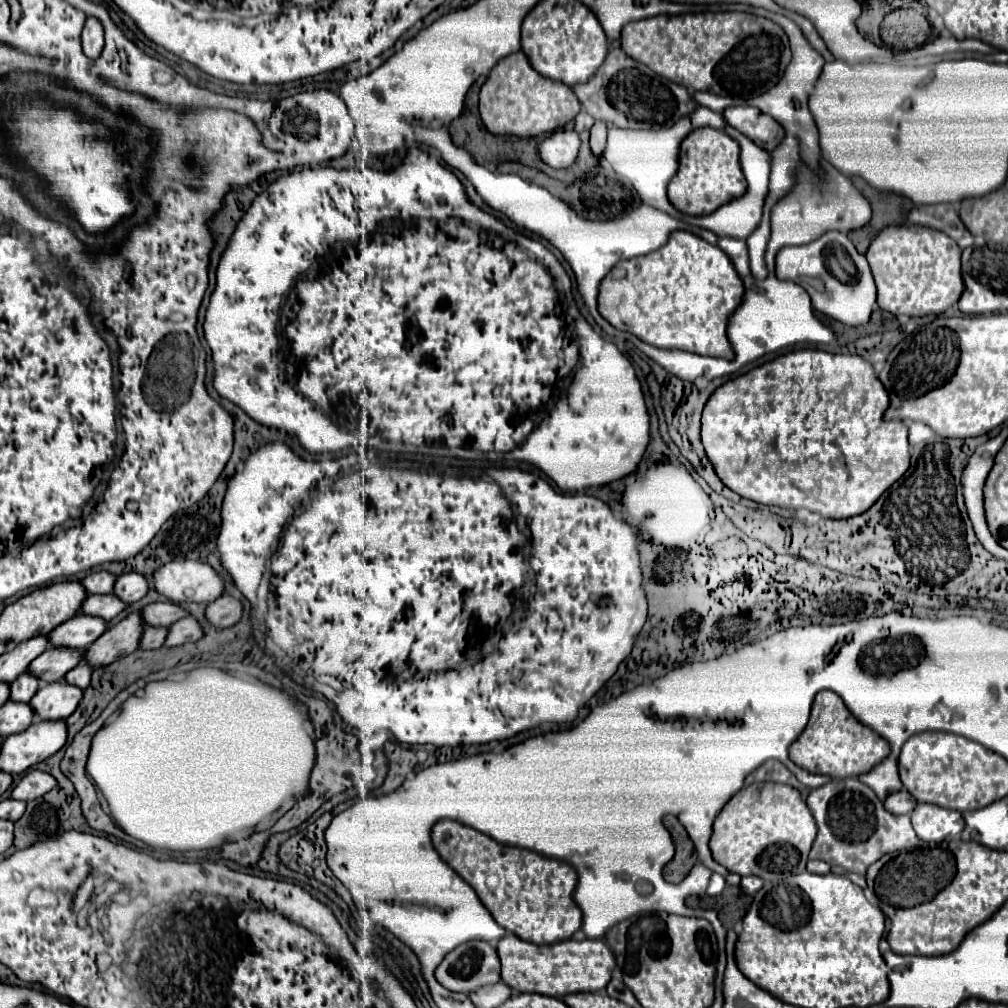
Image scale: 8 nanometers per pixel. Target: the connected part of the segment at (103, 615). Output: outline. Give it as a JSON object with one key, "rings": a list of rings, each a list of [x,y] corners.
{"rings":[[[88,595],[80,607],[82,615],[100,617],[100,619],[114,619],[126,605],[116,599],[116,595]]]}

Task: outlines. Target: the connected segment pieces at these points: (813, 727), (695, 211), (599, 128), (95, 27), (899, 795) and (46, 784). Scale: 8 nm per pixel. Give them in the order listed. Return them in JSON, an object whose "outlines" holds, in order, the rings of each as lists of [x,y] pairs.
{"outlines":[[[[820,691],[816,695],[806,731],[790,745],[790,759],[798,767],[810,773],[828,775],[832,779],[858,777],[862,773],[868,773],[874,765],[886,759],[888,753],[888,741],[874,733],[870,727],[856,721],[856,717],[848,711],[844,701],[832,691]]],[[[700,127],[686,135],[678,153],[678,173],[668,183],[670,203],[686,215],[708,215],[724,203],[738,199],[746,191],[746,179],[740,169],[740,147],[724,131]]],[[[596,121],[590,129],[590,147],[594,155],[600,155],[606,145],[606,125],[602,121]]],[[[88,17],[82,31],[82,51],[88,59],[98,59],[104,49],[104,29],[98,19]]],[[[900,789],[892,795],[888,795],[888,799],[884,801],[884,807],[892,815],[906,815],[906,813],[912,813],[912,809],[916,807],[916,799],[912,799],[912,795],[908,795],[908,791]]],[[[32,769],[28,771],[20,783],[14,787],[12,791],[12,799],[18,799],[18,801],[32,801],[44,793],[48,793],[52,787],[56,787],[56,779],[44,771],[38,771],[38,769]]]]}

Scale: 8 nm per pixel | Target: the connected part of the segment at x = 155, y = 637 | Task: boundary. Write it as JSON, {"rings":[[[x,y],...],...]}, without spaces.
{"rings":[[[146,627],[138,649],[160,649],[164,645],[168,629],[166,627]]]}

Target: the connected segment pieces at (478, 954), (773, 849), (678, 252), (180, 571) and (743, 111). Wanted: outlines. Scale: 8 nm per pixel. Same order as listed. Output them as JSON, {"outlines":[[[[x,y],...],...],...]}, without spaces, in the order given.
{"outlines":[[[[468,941],[448,953],[434,975],[448,991],[470,993],[478,987],[500,981],[500,959],[494,945]]],[[[752,783],[742,787],[716,815],[710,851],[714,861],[728,871],[772,881],[806,871],[814,837],[816,823],[798,789],[780,783]]],[[[672,231],[664,247],[642,257],[620,261],[612,267],[612,271],[600,283],[598,311],[612,327],[628,331],[648,345],[660,349],[684,349],[690,353],[720,359],[734,359],[732,347],[726,337],[726,323],[740,305],[744,295],[742,291],[742,279],[738,277],[728,255],[720,251],[720,247],[710,245],[688,231]]],[[[170,561],[152,577],[154,589],[174,603],[210,603],[224,593],[222,577],[202,561]]],[[[750,105],[724,109],[724,119],[768,153],[774,151],[774,147],[784,139],[782,125]]]]}

